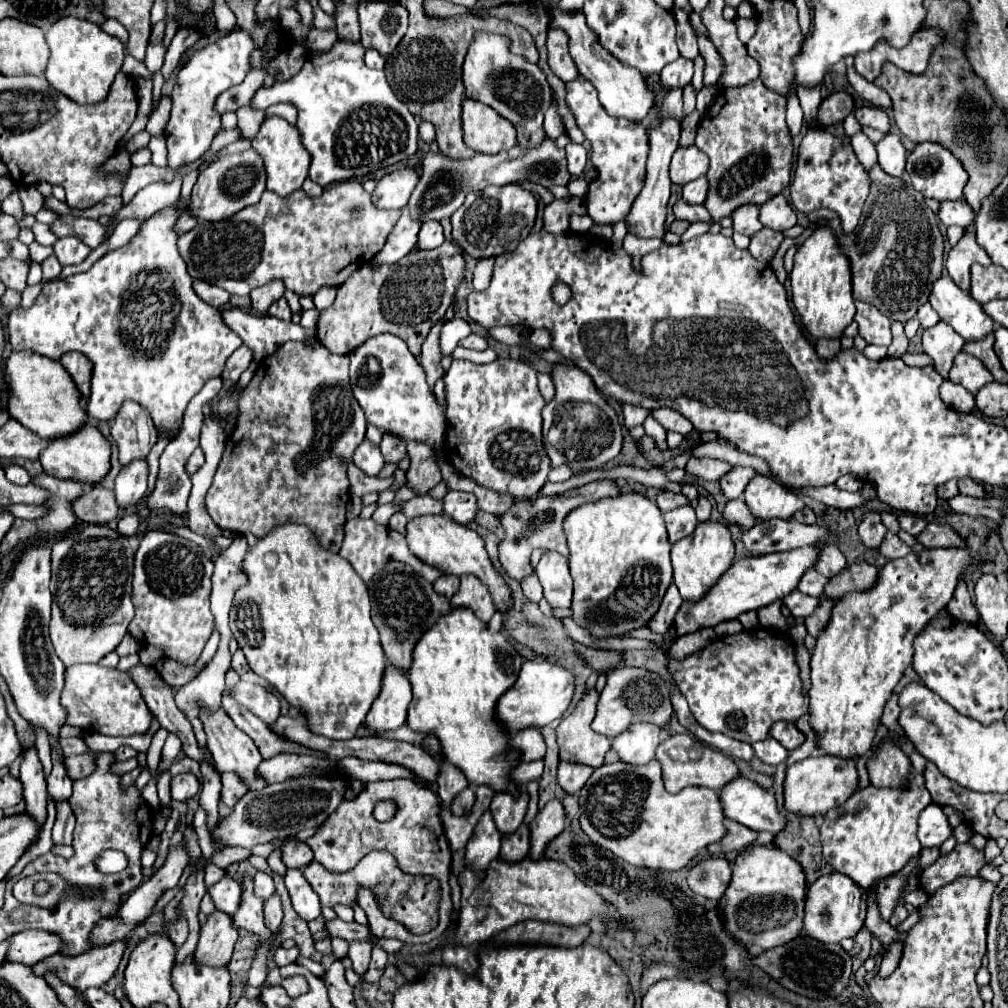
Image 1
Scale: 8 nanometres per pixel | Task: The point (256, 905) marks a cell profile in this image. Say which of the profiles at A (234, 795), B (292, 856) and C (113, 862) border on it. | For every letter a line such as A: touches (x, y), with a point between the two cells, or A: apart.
A: apart
B: apart
C: apart

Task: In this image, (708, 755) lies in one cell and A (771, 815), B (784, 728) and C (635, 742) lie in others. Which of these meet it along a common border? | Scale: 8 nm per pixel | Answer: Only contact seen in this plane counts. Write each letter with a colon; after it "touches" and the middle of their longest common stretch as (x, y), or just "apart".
A: touches (729, 782)
B: apart
C: touches (658, 745)

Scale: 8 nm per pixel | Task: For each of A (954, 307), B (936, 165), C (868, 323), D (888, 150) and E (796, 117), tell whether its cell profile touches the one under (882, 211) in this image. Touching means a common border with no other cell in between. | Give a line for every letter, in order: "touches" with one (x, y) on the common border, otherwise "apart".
A: touches (932, 285)
B: touches (914, 187)
C: touches (875, 307)
D: touches (888, 173)
E: apart

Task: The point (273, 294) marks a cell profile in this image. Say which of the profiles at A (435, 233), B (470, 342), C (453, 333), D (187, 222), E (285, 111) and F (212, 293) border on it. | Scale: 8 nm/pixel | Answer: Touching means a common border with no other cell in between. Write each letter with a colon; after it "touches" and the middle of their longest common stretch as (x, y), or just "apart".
A: apart
B: apart
C: apart
D: apart
E: apart
F: apart

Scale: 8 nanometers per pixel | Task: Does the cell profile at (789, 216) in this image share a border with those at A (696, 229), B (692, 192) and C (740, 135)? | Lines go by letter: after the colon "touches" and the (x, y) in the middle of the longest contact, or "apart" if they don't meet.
A: apart
B: apart
C: touches (773, 196)

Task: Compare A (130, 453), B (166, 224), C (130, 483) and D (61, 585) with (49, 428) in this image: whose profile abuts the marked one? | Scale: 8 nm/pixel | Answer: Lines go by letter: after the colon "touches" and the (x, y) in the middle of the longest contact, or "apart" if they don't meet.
A: apart
B: touches (36, 354)
C: apart
D: apart

